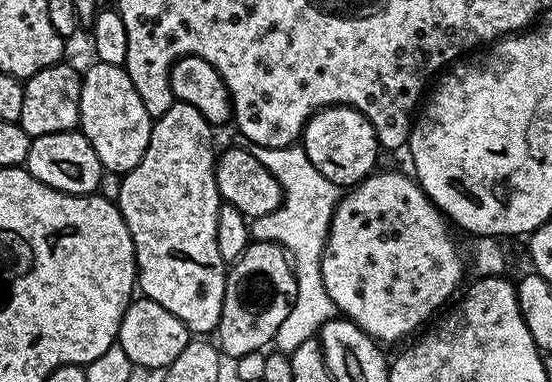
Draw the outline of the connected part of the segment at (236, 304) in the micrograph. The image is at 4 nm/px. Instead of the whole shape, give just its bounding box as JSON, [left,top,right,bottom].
[217,241,297,361]

